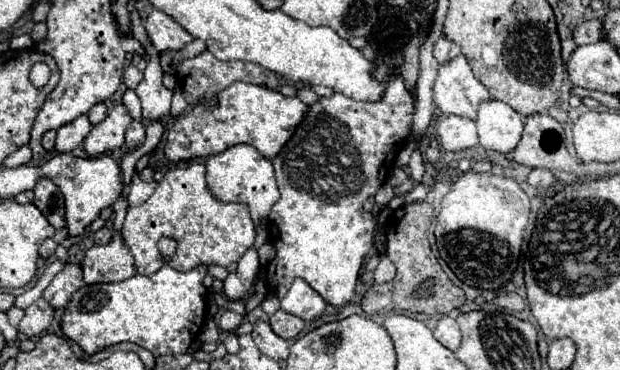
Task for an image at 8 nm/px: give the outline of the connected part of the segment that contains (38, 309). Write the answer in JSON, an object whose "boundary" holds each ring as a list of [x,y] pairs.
{"boundary":[[[39,298],[37,302],[33,302],[27,310],[25,310],[25,316],[21,318],[17,330],[23,332],[27,338],[33,338],[33,336],[39,336],[43,334],[51,320],[53,320],[53,306],[45,300],[45,298]]]}

